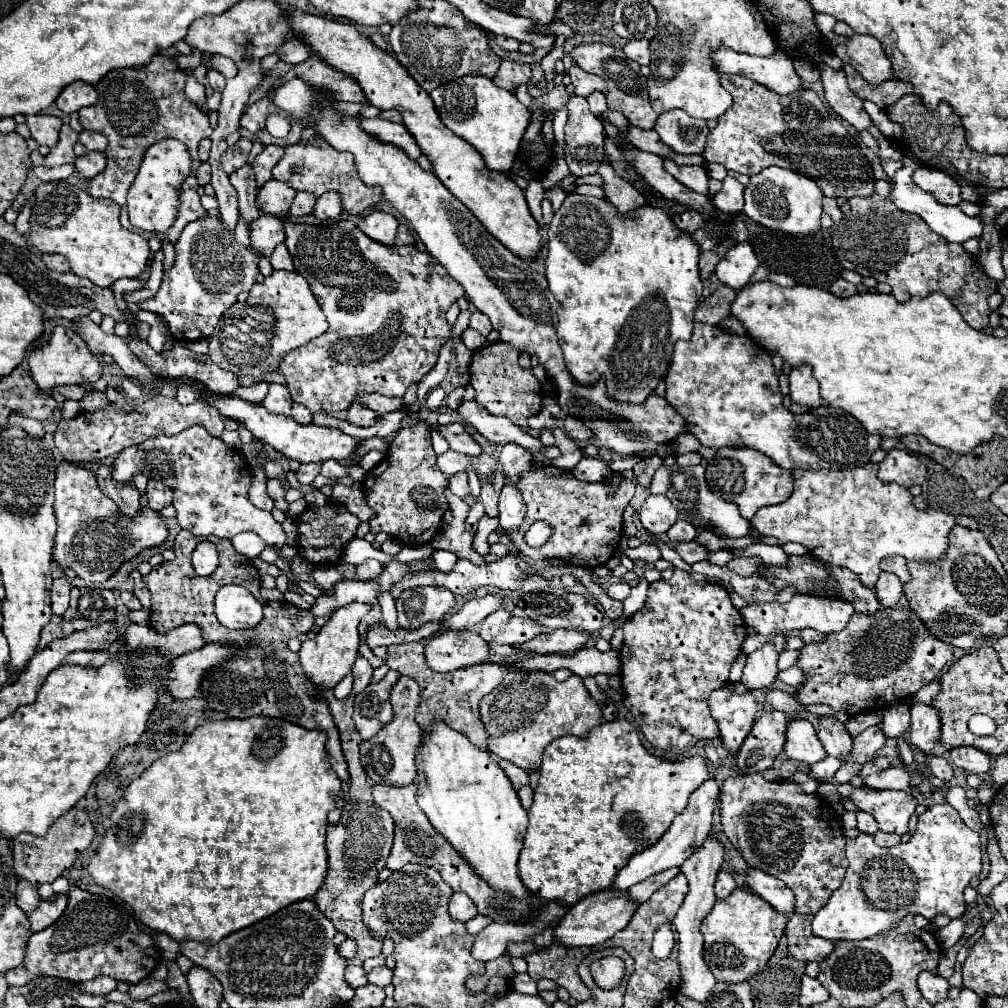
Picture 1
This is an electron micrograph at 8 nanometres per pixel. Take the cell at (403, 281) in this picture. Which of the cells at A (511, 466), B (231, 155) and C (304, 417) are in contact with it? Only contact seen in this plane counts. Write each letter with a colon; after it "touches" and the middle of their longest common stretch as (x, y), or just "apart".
A: apart
B: apart
C: touches (304, 405)

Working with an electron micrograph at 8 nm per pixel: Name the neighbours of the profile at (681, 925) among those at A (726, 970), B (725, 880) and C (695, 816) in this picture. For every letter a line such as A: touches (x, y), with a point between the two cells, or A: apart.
A: touches (703, 943)
B: touches (713, 885)
C: touches (695, 850)

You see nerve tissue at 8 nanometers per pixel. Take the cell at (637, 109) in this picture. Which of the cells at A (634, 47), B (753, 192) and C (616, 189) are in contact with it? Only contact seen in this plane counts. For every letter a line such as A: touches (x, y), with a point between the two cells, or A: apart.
A: touches (630, 58)
B: apart
C: apart

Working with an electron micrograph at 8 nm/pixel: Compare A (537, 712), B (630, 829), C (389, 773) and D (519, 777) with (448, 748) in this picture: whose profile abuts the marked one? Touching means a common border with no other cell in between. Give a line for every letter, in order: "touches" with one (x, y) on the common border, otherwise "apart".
A: touches (492, 753)
B: touches (519, 854)
C: touches (415, 758)
D: touches (506, 775)

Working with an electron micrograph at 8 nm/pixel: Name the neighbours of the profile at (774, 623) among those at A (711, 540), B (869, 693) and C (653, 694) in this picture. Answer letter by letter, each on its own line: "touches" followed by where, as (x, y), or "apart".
A: apart
B: touches (843, 628)
C: touches (743, 618)

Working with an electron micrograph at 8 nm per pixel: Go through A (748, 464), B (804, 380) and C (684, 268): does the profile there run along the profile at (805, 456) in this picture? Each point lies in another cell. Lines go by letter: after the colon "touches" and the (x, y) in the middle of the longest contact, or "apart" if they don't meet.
A: touches (757, 451)
B: touches (813, 408)
C: touches (673, 348)

